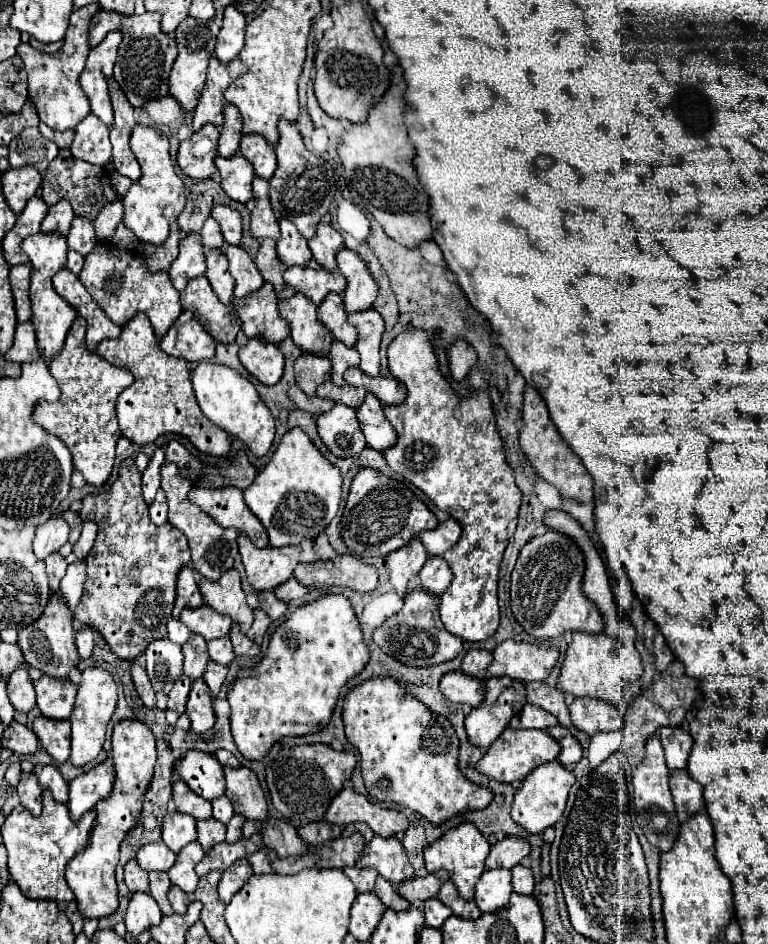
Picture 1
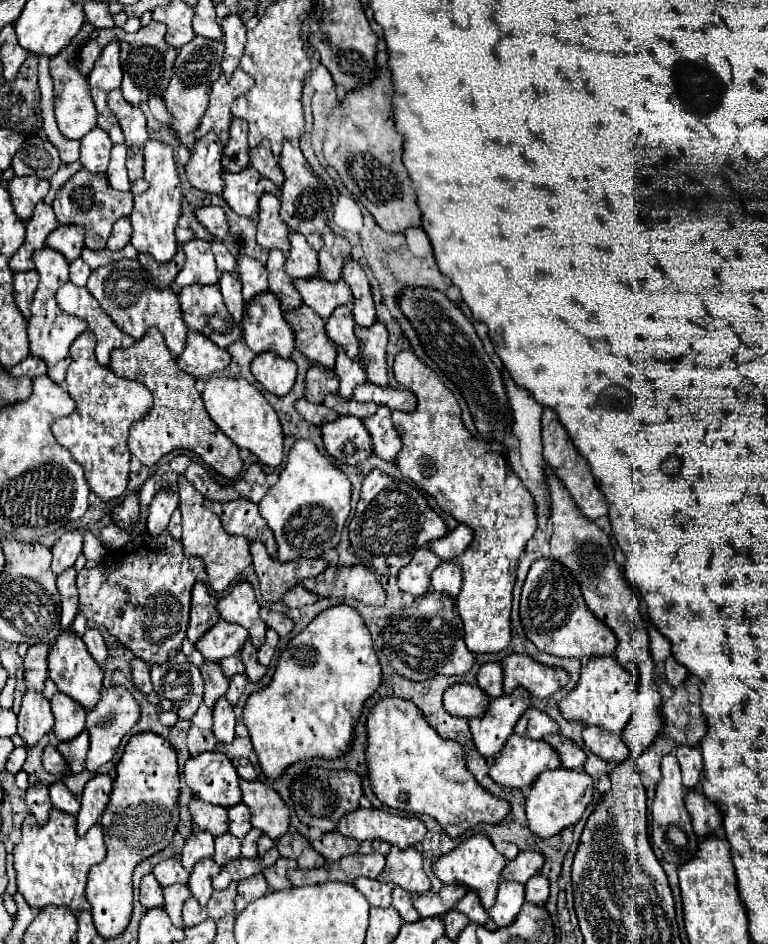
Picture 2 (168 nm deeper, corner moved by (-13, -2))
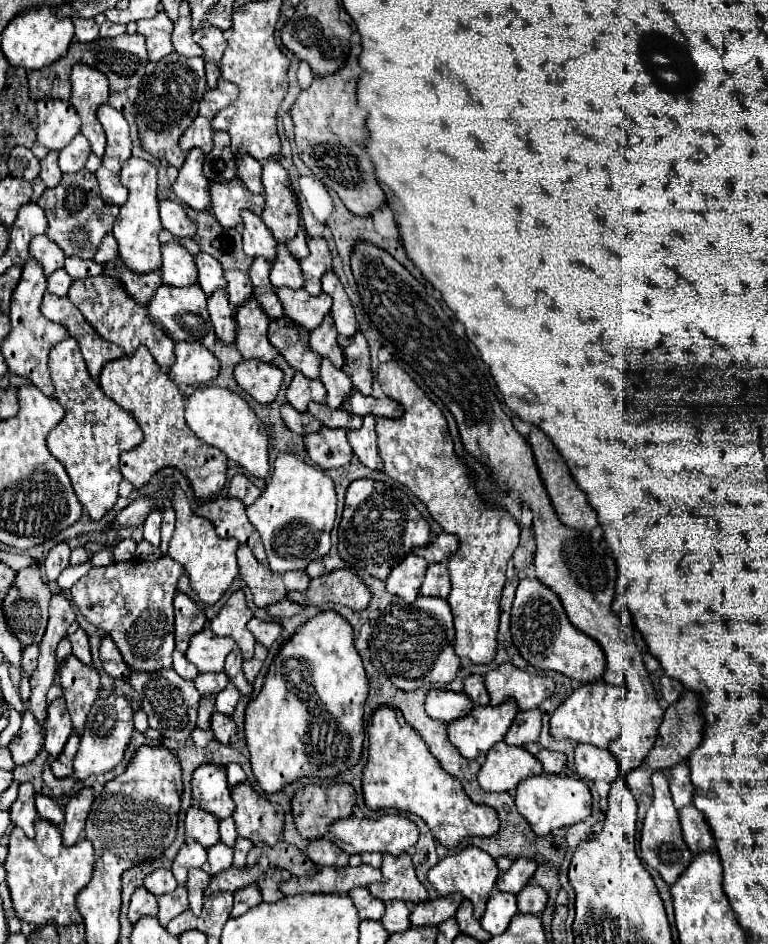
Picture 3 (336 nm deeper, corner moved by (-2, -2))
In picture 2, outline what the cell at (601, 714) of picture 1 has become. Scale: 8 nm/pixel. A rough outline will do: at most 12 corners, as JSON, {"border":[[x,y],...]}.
{"border":[[584,727],[586,747],[608,763],[628,759],[620,735]]}

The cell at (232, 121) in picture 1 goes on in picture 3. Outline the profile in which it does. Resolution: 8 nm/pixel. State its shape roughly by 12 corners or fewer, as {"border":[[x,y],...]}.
{"border":[[213,131],[203,171],[211,183],[237,175],[229,133]]}

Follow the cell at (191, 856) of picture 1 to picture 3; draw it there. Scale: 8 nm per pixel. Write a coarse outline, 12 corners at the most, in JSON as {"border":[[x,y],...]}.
{"border":[[189,869],[189,907],[195,915],[203,907],[203,891],[211,877],[203,869]]}

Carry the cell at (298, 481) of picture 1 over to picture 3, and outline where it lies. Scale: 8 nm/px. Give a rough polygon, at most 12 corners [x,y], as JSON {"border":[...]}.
{"border":[[279,453],[247,507],[269,567],[305,569],[331,549],[335,485]]}

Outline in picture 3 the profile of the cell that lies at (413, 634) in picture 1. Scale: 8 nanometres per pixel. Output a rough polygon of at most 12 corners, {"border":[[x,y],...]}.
{"border":[[395,599],[371,621],[371,661],[399,689],[455,679],[445,599]]}

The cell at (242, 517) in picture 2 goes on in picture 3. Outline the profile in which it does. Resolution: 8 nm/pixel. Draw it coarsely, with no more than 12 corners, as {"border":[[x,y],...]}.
{"border":[[215,499],[199,507],[219,537],[235,537],[253,549],[265,549],[237,499]]}

